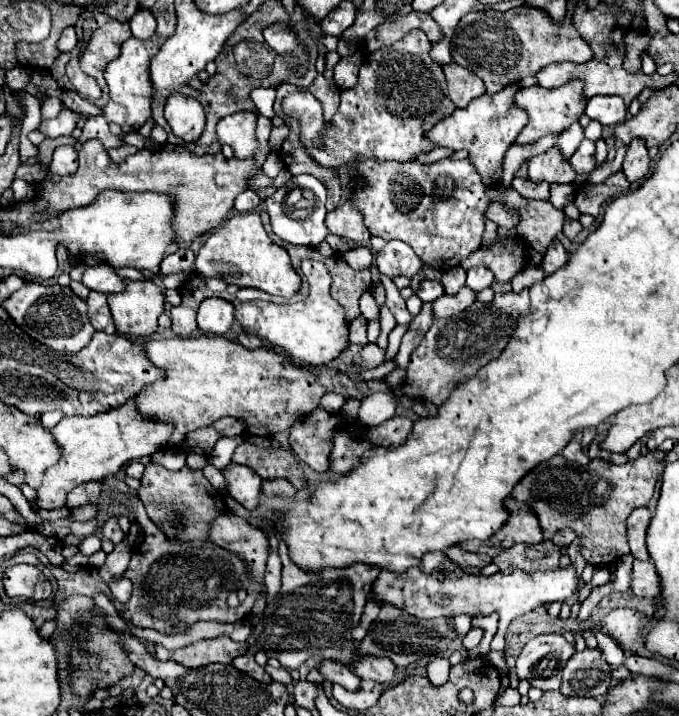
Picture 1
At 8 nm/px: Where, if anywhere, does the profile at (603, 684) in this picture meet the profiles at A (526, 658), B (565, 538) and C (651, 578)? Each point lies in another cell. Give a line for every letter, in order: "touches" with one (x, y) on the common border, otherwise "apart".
A: touches (562, 670)
B: apart
C: apart

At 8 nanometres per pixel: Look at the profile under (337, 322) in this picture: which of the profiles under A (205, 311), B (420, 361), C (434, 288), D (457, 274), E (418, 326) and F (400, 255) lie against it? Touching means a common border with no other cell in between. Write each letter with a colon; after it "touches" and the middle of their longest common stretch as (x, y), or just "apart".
A: touches (234, 311)
B: apart
C: apart
D: apart
E: apart
F: apart

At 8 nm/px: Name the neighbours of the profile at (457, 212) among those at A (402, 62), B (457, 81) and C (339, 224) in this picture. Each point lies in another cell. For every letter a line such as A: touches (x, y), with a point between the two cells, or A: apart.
A: touches (383, 161)
B: apart
C: touches (363, 217)

